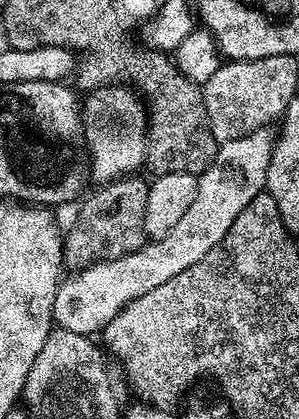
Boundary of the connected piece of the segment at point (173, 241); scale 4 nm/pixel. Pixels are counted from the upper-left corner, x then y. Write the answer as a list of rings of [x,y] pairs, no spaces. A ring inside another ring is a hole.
[[[262,129],[247,133],[247,137],[220,144],[207,169],[201,172],[197,181],[195,201],[183,213],[183,218],[162,239],[149,239],[135,253],[124,255],[111,261],[93,263],[66,274],[57,286],[53,322],[57,327],[71,333],[90,337],[104,332],[119,312],[135,297],[151,293],[159,285],[179,277],[183,269],[191,269],[211,249],[215,249],[227,237],[235,217],[255,201],[255,197],[265,191],[267,165],[271,165],[271,153],[275,135],[272,130]]]

